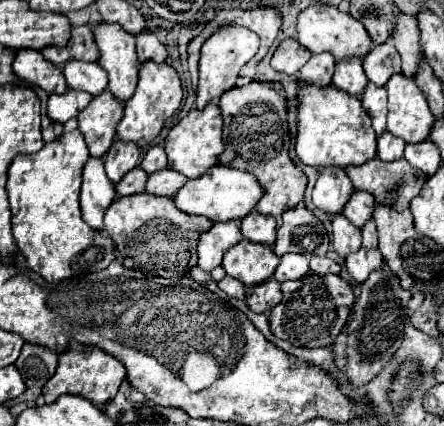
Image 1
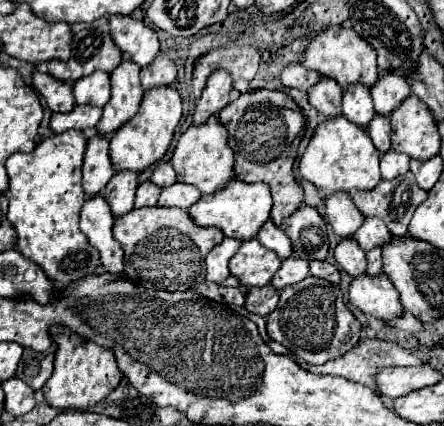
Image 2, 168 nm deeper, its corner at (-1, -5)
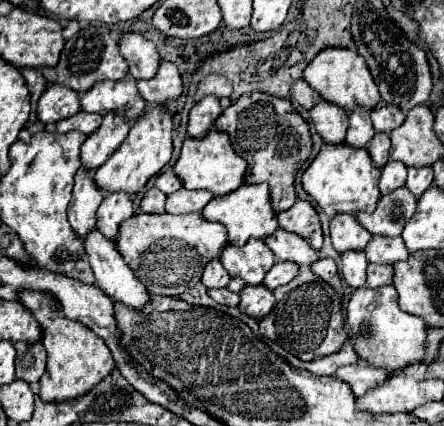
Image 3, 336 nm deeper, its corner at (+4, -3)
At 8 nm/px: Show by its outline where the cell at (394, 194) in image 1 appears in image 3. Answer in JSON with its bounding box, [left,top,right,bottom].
[357,187,417,237]

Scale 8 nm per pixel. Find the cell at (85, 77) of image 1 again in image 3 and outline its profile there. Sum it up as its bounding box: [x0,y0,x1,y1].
[81,75,147,123]

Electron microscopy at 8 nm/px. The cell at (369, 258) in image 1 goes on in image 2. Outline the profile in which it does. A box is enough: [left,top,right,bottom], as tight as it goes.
[350,273,402,321]

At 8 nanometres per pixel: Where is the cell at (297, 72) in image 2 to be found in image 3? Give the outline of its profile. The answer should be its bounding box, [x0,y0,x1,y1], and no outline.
[291,81,321,111]

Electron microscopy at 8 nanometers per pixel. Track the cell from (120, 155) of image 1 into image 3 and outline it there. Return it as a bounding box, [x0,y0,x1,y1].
[97,193,133,243]

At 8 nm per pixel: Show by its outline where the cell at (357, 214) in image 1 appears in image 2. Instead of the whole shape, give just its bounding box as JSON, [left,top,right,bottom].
[354,219,392,251]

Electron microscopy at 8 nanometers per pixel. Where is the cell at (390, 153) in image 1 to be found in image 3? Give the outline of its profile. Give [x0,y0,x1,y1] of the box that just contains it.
[379,161,407,193]

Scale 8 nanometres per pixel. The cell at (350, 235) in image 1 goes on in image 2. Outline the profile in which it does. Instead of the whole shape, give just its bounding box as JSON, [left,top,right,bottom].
[334,239,366,277]

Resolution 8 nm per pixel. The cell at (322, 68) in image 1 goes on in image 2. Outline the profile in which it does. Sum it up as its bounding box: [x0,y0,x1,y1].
[308,77,342,117]

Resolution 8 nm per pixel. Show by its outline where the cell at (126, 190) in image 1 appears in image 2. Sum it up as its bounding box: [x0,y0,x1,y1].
[134,181,160,207]

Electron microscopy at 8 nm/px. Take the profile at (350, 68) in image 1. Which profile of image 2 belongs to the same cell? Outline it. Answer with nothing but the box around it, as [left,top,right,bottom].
[342,83,374,127]

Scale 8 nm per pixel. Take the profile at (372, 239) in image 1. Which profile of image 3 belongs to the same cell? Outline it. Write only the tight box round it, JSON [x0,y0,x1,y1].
[365,263,393,289]

